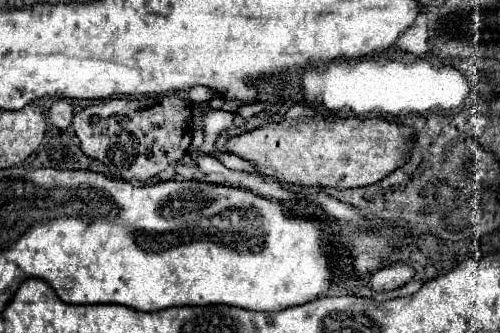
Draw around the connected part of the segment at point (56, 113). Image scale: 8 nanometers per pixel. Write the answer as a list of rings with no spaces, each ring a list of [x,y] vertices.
[[[67,100],[53,102],[53,106],[49,108],[49,120],[57,128],[67,128],[71,124],[71,120],[73,120],[73,106],[71,106],[71,102],[67,102]]]

